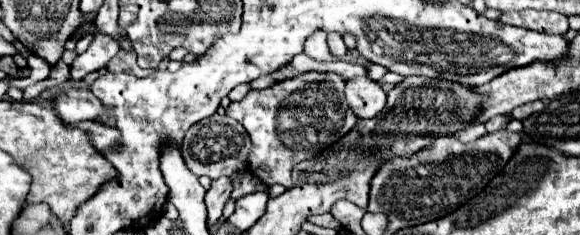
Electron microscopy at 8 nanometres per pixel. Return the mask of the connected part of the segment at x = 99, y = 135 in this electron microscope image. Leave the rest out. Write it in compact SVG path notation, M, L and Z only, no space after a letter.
M78 122L78 124L74 124L74 128L84 130L90 138L90 144L94 144L98 150L114 144L118 140L118 134L120 134L116 128L108 128L108 126L98 124L98 122Z

